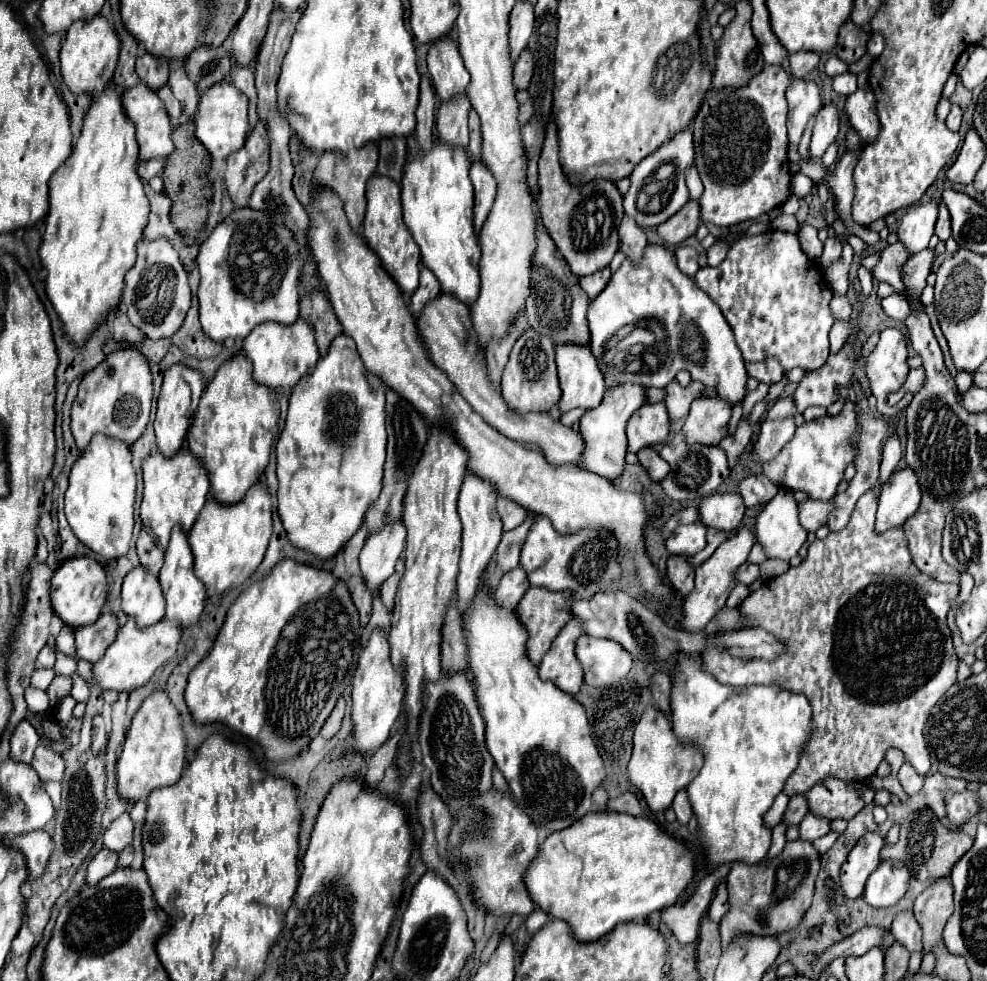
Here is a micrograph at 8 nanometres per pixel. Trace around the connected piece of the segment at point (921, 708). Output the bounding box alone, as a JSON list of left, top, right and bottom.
[703,491,959,797]

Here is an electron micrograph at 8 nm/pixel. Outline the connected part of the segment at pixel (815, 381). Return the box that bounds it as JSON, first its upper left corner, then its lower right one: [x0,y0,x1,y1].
[793,345,859,413]

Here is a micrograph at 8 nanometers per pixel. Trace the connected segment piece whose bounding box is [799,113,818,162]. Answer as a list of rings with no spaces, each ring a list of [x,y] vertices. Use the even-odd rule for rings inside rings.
[[[818,113],[815,114],[815,117],[810,121],[809,127],[807,127],[799,145],[799,154],[803,161],[807,162],[809,160],[808,148],[811,140],[812,129],[814,127]]]

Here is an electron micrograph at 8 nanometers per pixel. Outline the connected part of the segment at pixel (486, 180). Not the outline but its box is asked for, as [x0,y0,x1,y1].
[471,161,495,231]

